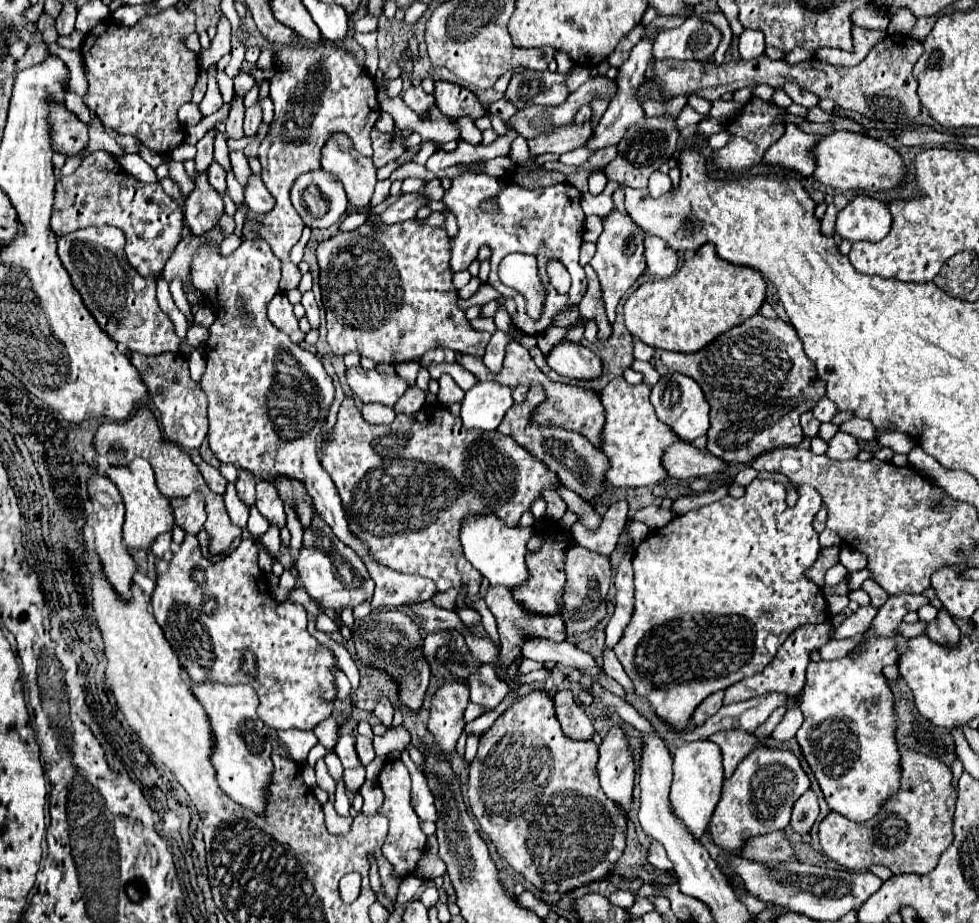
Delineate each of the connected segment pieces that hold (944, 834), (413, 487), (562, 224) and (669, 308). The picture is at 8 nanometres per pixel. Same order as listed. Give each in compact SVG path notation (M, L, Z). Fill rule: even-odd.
M901 749L899 791L885 801L879 813L869 821L855 823L837 811L829 811L819 823L819 841L827 857L853 871L863 871L879 863L889 867L895 875L925 875L937 865L941 853L953 841L953 813L955 791L951 787L949 767L943 761L937 761L937 757Z
M345 397L333 431L323 433L319 459L341 495L343 509L357 509L357 519L348 516L351 533L369 547L369 555L379 565L399 573L429 577L439 591L465 589L465 599L471 599L483 581L481 573L465 561L461 549L459 533L465 517L495 513L505 525L515 527L521 515L541 499L545 489L557 491L561 487L557 473L517 441L499 431L469 431L459 417L453 417L449 409L439 405L425 405L411 417L397 415L389 427L367 423L353 397Z
M469 163L467 169L463 169L453 181L451 187L443 195L443 203L447 209L457 217L459 233L451 237L451 269L453 271L463 271L463 267L469 267L477 259L477 251L481 245L489 245L493 255L491 255L491 275L489 275L489 285L495 287L501 295L509 295L517 303L517 317L513 319L515 327L521 329L527 335L539 335L551 325L551 317L565 305L569 305L567 295L559 295L547 279L545 273L545 263L549 259L563 259L563 265L567 267L567 255L579 255L579 247L583 243L583 221L585 213L581 209L581 193L577 187L571 183L559 183L543 189L527 189L517 183L503 183L499 177L491 177L487 173L479 173L471 169L475 163ZM487 197L497 197L497 203L501 207L497 217L487 217L487 213L481 215L481 201ZM513 251L521 253L531 253L539 261L541 269L541 283L545 287L545 301L543 301L543 311L539 319L533 319L527 315L527 301L525 297L515 291L505 287L503 283L497 283L497 265L499 261Z
M705 243L693 257L685 259L671 277L643 283L631 293L625 301L625 325L633 337L651 347L665 351L697 351L733 325L741 325L741 321L757 313L763 301L763 275L757 269L721 259L713 245Z

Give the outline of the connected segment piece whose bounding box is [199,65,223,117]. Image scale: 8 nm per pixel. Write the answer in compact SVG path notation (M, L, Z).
M211 65L207 69L207 75L209 75L209 85L207 85L207 93L201 101L201 113L203 117L215 113L221 105L223 105L223 97L221 97L221 91L219 91L219 85L217 85L217 79L215 79L215 73L217 73L217 65Z

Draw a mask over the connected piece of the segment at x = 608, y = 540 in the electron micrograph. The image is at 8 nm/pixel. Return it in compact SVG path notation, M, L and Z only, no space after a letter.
M617 501L609 507L609 511L603 515L603 523L597 531L587 531L579 521L571 527L571 535L577 539L577 543L593 553L611 555L611 551L617 547L619 535L623 531L623 525L627 521L629 501Z

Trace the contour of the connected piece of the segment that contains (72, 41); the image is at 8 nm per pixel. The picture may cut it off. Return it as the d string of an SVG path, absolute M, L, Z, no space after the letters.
M74 30L74 36L58 36L57 44L67 49L79 51L84 37L86 37L86 35L80 31Z

